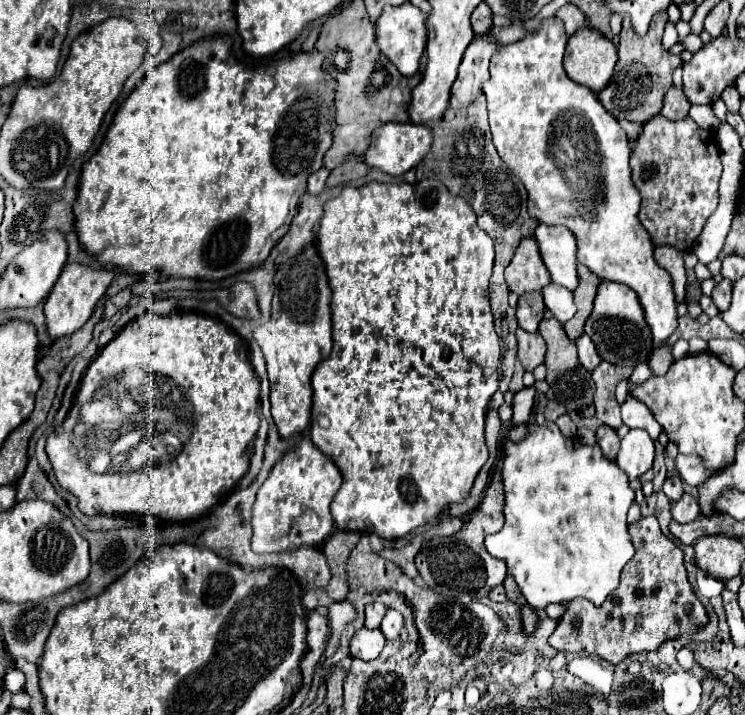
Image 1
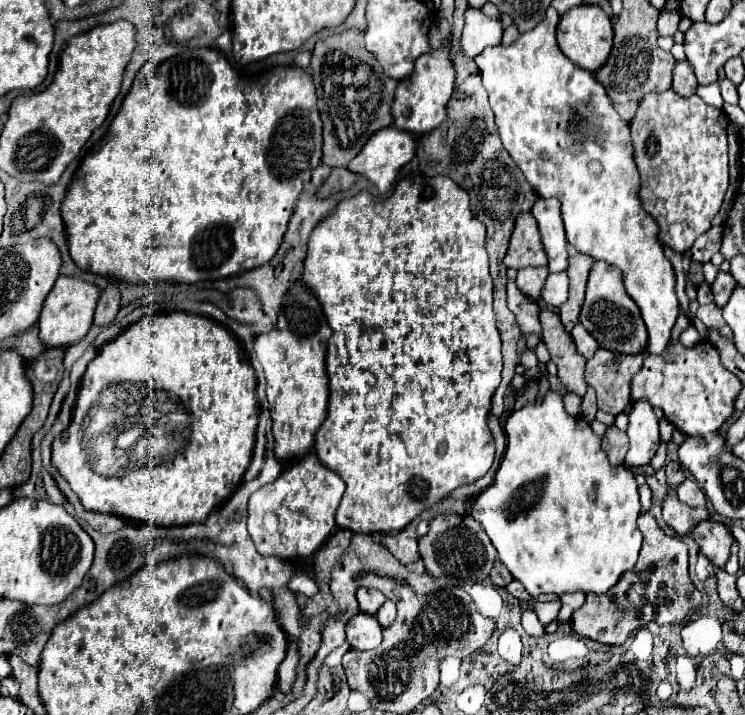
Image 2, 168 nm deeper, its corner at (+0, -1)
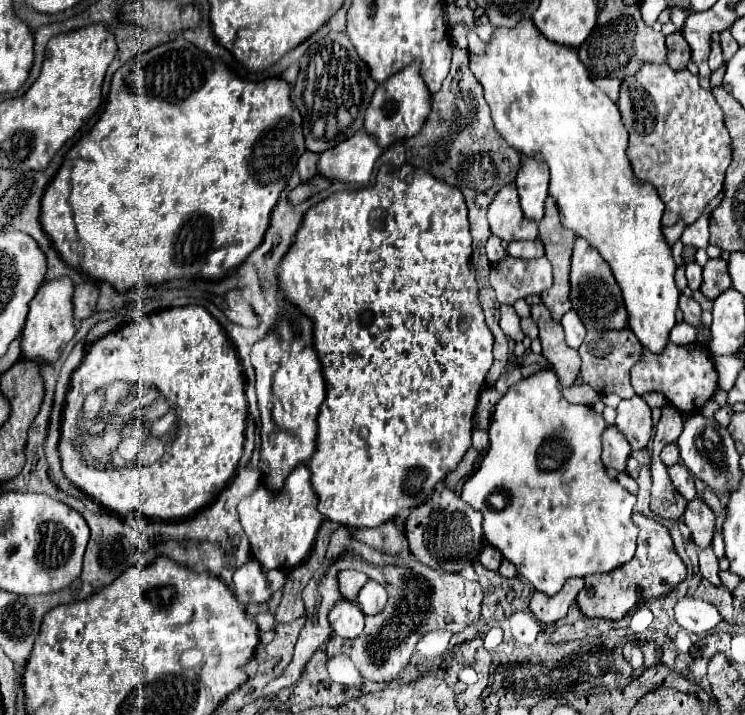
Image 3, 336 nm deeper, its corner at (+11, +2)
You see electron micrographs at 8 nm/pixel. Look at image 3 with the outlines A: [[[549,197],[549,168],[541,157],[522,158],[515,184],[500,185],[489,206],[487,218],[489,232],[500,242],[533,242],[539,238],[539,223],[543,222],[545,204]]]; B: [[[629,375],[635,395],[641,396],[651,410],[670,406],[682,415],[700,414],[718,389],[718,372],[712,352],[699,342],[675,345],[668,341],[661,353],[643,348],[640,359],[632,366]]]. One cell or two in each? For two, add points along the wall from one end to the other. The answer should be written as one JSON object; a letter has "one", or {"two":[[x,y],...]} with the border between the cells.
{"A":{"two":[[515,184],[520,210],[527,218],[538,224]]},"B":{"two":[[640,395],[644,392],[658,392],[667,405]]}}

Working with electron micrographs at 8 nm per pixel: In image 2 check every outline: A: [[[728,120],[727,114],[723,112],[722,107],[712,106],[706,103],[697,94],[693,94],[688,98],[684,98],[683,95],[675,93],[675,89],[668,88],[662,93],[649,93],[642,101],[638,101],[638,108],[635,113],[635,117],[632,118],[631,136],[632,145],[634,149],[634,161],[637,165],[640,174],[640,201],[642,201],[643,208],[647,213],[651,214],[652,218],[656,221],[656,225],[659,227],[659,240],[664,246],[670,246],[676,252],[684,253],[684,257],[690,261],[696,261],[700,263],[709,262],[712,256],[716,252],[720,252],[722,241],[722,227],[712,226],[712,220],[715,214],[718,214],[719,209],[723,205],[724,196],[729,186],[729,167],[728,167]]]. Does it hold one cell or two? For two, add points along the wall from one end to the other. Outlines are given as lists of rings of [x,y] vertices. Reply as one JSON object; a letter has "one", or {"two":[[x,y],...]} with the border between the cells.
{"A":{"two":[[712,226],[697,238],[683,252]]}}

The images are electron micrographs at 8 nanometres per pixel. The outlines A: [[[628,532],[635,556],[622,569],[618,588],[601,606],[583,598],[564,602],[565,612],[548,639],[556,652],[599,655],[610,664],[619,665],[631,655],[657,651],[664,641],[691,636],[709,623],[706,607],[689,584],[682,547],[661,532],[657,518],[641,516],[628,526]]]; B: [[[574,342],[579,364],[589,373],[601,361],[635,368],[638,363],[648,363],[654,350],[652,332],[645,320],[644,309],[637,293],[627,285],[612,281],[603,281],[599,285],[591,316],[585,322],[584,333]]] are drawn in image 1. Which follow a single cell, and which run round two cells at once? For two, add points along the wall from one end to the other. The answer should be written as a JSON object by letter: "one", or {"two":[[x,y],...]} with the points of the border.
{"A":"one","B":{"two":[[584,333],[588,336],[602,360]]}}

